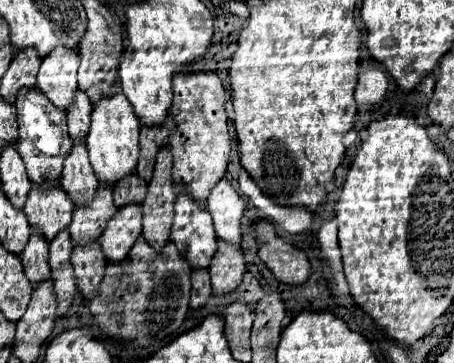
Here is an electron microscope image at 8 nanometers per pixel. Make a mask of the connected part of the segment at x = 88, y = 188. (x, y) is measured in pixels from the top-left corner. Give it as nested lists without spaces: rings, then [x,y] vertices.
[[[76,141],[64,159],[62,187],[68,191],[74,205],[88,203],[98,187],[98,177],[88,161],[88,149],[84,141]]]

